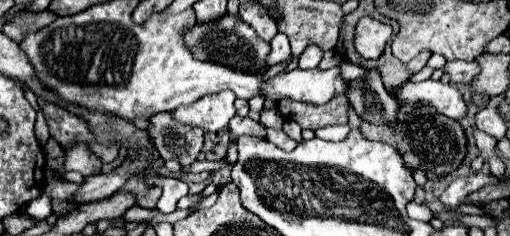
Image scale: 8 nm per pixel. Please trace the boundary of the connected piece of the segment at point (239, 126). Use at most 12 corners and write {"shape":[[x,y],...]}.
{"shape":[[233,116],[229,132],[237,138],[243,134],[267,138],[261,122]]}

